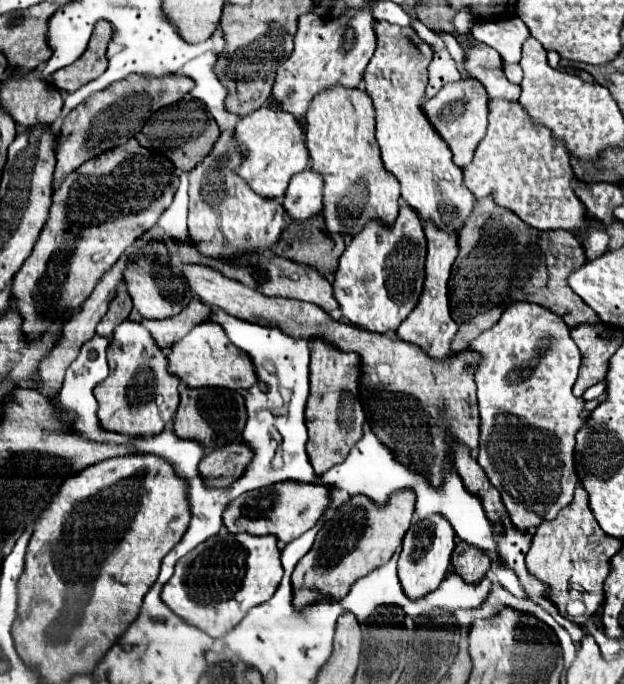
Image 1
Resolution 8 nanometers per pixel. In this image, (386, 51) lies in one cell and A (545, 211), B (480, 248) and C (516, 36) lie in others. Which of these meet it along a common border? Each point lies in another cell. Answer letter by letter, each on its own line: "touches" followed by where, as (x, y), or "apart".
A: touches (467, 186)
B: touches (468, 215)
C: apart

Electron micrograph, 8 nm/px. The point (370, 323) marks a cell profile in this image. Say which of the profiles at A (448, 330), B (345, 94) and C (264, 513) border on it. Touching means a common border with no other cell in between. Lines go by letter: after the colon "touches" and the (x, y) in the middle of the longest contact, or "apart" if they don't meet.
A: touches (424, 276)
B: touches (381, 221)
C: apart

